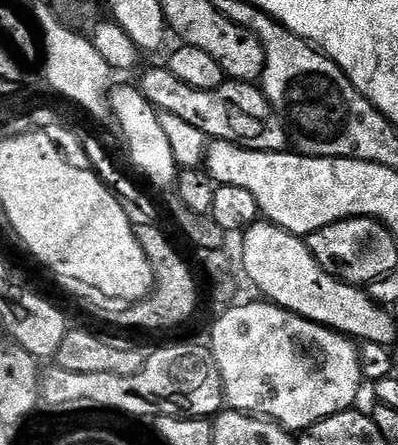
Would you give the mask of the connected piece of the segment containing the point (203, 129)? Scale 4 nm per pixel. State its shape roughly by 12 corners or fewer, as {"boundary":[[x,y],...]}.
{"boundary":[[168,66],[140,72],[158,112],[206,140],[283,151],[290,132],[257,83],[191,89]]}

